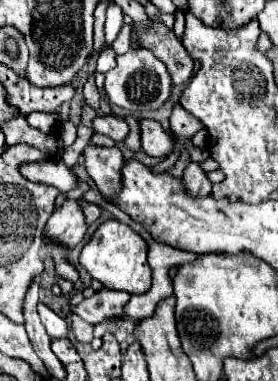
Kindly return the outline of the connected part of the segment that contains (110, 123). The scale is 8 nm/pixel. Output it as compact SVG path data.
M117 115L95 117L95 131L101 133L101 135L111 137L115 141L121 141L123 135L127 135L127 123Z

